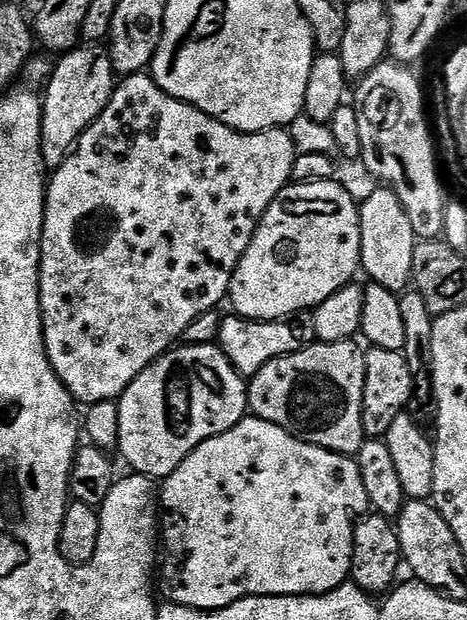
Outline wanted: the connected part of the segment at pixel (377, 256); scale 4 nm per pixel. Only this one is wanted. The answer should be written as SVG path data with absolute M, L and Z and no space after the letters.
M378 187L375 193L367 195L366 202L361 202L358 222L362 252L361 272L367 273L373 284L388 287L388 291L401 294L412 281L412 255L416 244L412 225L408 223L408 215L402 204L392 190Z

